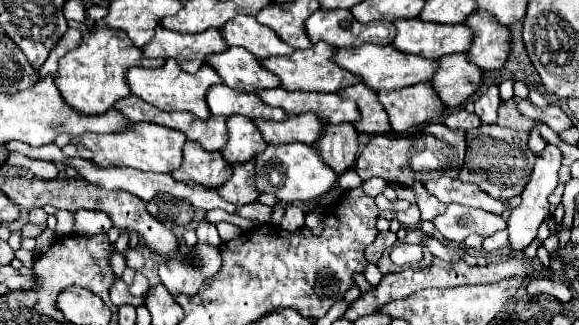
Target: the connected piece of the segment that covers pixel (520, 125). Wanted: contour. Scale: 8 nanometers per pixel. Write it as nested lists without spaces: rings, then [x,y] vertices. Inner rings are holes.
[[[508,100],[508,102],[502,102],[500,108],[498,108],[498,126],[504,126],[504,128],[512,128],[512,130],[522,130],[522,132],[530,132],[534,122],[524,118],[518,108],[516,108],[516,102]]]

